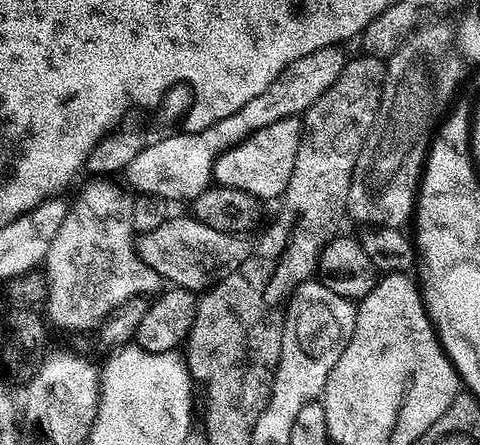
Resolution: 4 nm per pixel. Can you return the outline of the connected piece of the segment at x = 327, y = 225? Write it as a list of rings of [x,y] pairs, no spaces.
[[[357,54],[354,60],[346,59],[339,78],[303,113],[299,154],[295,154],[295,170],[291,170],[291,182],[285,188],[289,200],[301,204],[301,228],[297,228],[296,234],[288,233],[293,243],[284,241],[279,264],[293,264],[293,268],[279,272],[277,280],[296,286],[310,279],[317,271],[322,248],[338,235],[337,223],[349,206],[347,194],[351,190],[355,162],[367,134],[373,129],[384,85],[383,60]]]

